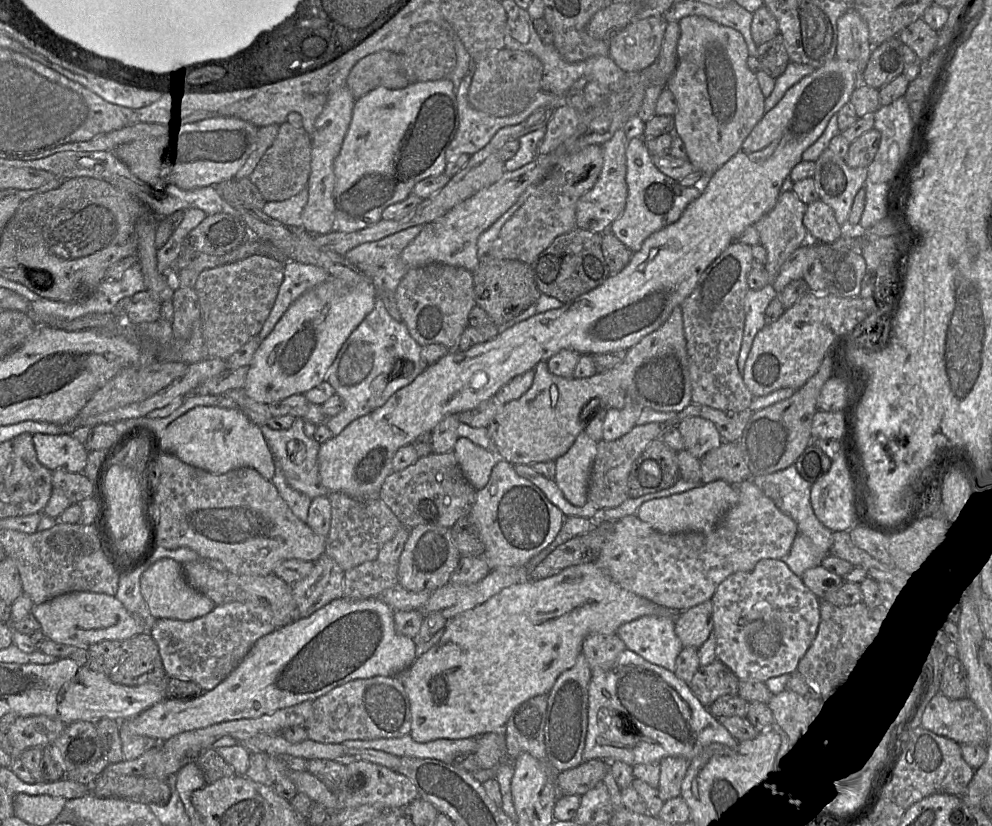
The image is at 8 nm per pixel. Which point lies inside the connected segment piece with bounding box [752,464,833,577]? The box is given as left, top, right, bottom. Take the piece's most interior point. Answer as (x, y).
(789, 491)

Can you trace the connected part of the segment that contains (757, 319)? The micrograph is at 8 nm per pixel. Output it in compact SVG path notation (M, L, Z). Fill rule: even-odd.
M766 285L761 290L749 289L745 296L745 325L737 366L743 377L745 363L758 332L766 325L765 312L770 302L779 294L773 285Z

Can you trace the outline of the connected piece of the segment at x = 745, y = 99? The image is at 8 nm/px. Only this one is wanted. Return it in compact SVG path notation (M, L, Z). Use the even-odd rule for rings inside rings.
M697 15L683 17L678 21L678 24L680 28L680 36L677 44L677 65L665 88L674 95L677 106L676 112L672 116L674 120L673 132L683 141L687 158L699 173L698 180L695 183L695 187L699 188L700 186L705 186L709 181L709 177L736 154L745 138L749 135L754 126L761 120L765 114L765 98L761 92L755 73L751 72L747 66L747 58L749 57L748 48L742 34L739 31L729 26L721 25L704 16Z

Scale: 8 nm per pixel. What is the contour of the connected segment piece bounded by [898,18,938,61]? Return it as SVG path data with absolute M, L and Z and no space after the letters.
M919 18L905 27L898 37L916 53L919 61L924 61L936 48L938 32Z

